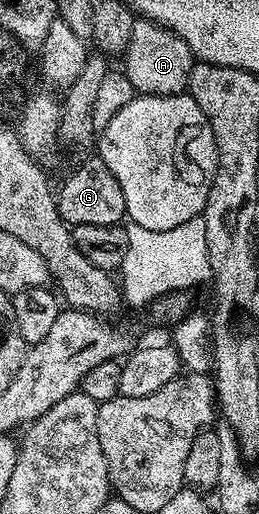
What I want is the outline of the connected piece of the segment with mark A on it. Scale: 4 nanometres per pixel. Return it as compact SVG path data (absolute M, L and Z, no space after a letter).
M137 17L134 30L130 32L130 44L123 52L122 61L122 72L136 89L137 95L150 96L174 96L185 93L194 65L186 40L182 40L173 30L141 17Z

